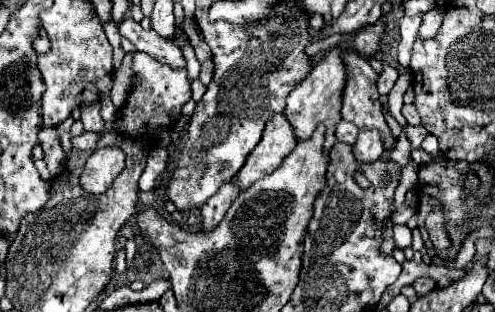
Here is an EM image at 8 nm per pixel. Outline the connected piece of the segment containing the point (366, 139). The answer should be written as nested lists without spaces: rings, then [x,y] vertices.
[[[361,130],[353,146],[353,154],[361,162],[375,162],[384,152],[383,137],[379,130]]]

